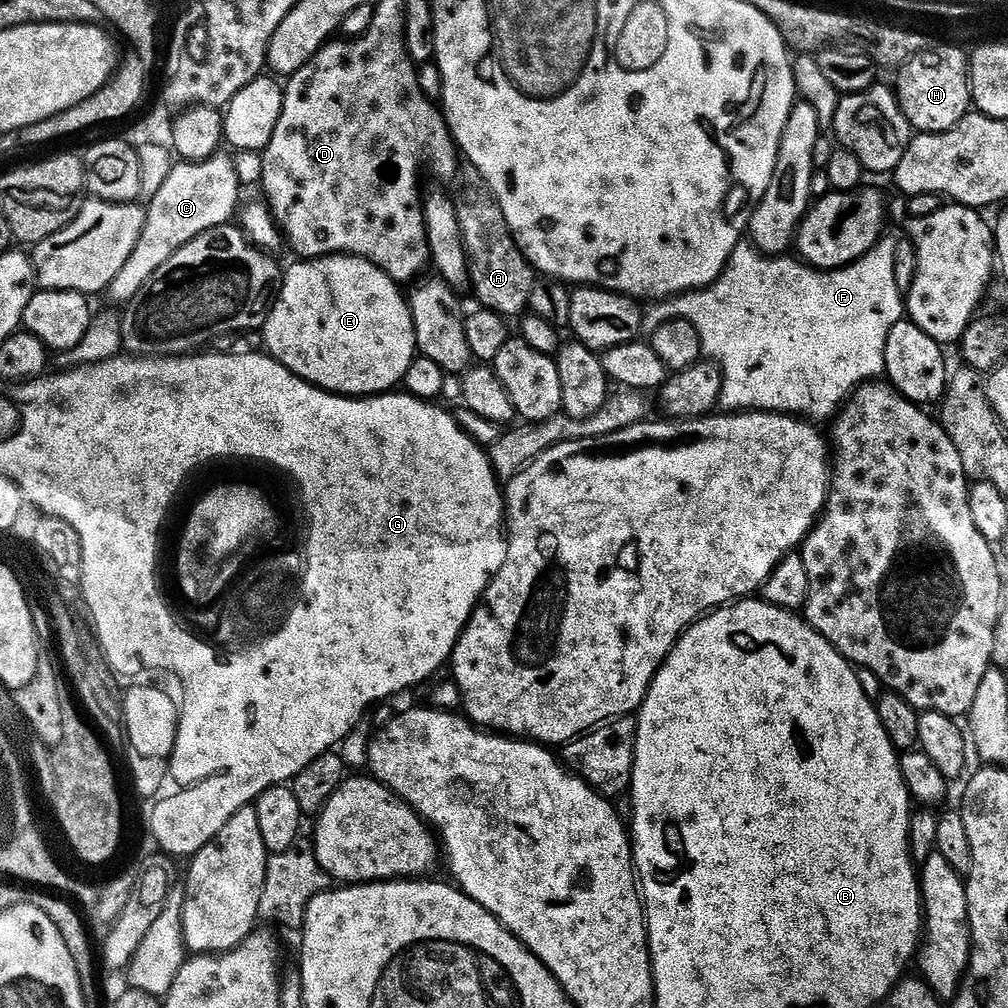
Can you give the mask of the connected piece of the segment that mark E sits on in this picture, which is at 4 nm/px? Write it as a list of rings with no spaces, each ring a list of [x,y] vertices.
[[[343,254],[339,256],[320,256],[317,260],[301,259],[296,263],[300,264],[294,265],[285,276],[283,273],[278,284],[278,291],[267,309],[266,319],[262,324],[265,344],[263,347],[266,349],[267,355],[273,356],[279,364],[286,366],[295,376],[301,376],[307,384],[313,384],[315,388],[322,388],[326,392],[335,392],[337,396],[363,398],[391,393],[395,389],[392,387],[395,384],[397,387],[403,381],[406,370],[410,370],[413,360],[418,355],[412,312],[405,293],[400,293],[401,285],[390,279],[378,266],[374,266],[368,260],[363,260],[361,256],[345,256]]]

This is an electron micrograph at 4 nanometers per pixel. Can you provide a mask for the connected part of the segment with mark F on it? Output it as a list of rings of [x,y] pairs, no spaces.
[[[881,239],[880,243],[872,251],[867,252],[855,264],[847,264],[844,268],[833,268],[831,270],[817,270],[803,262],[797,262],[795,259],[792,261],[788,260],[789,258],[766,256],[756,249],[755,244],[741,242],[734,250],[734,254],[729,258],[728,265],[724,267],[723,274],[717,278],[715,284],[710,284],[708,287],[695,292],[683,293],[663,302],[649,303],[642,312],[643,331],[648,334],[657,332],[667,320],[682,319],[690,322],[690,326],[694,326],[694,330],[698,330],[701,353],[711,363],[718,365],[720,372],[724,375],[719,407],[725,413],[739,414],[745,410],[755,410],[758,412],[775,412],[777,414],[803,414],[808,418],[816,418],[812,416],[835,417],[845,401],[858,388],[885,375],[884,351],[886,350],[886,338],[890,334],[890,330],[894,330],[897,322],[905,319],[906,316],[906,296],[903,291],[900,293],[900,280],[896,277],[896,244],[888,239]]]

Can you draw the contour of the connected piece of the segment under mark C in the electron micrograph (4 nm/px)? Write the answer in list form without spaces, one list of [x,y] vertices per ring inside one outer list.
[[[217,152],[206,160],[175,163],[156,196],[147,203],[147,218],[138,245],[106,290],[106,296],[119,306],[126,306],[137,296],[150,275],[186,242],[201,236],[208,229],[229,223],[239,209],[240,192],[242,186],[238,182],[235,161],[223,152]]]

